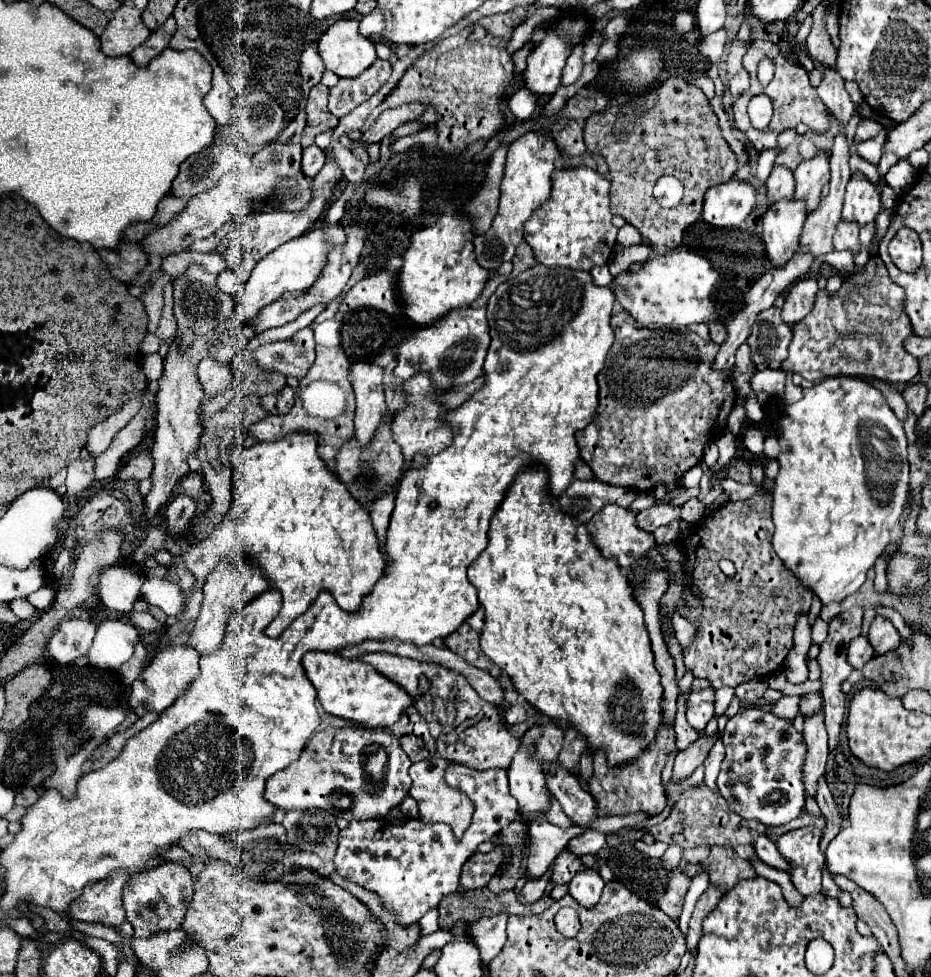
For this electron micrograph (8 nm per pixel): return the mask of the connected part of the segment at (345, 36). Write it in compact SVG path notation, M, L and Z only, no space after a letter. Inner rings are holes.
M350 19L336 21L318 39L318 55L324 59L324 67L338 77L356 77L378 59L372 41L362 37L358 23Z

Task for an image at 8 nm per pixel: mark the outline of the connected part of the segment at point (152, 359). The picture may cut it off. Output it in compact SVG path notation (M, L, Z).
M158 353L144 357L142 369L144 369L144 375L146 375L150 381L158 381L158 379L160 379L162 367L164 367L164 359L162 359Z

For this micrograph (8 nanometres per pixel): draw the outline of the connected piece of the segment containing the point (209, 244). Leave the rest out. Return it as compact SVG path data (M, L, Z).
M210 235L206 239L198 239L190 247L190 251L212 251L212 249L216 249L216 237L214 235Z

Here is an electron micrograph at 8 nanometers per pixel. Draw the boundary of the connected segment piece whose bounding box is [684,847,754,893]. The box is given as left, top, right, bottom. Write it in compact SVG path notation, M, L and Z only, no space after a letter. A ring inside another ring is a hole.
M712 847L702 863L690 863L684 867L684 875L690 879L702 871L708 873L710 885L716 885L722 893L728 893L738 879L754 877L754 867L746 859L740 859L732 847Z

